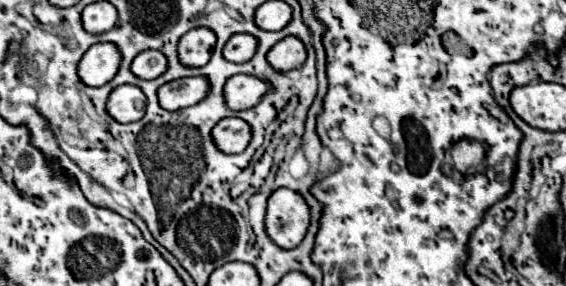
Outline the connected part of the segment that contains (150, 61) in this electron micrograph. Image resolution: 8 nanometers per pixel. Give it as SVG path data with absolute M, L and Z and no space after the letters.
M145 50L145 52L137 54L135 60L131 62L131 72L141 80L153 80L153 78L161 76L165 72L165 68L167 68L167 60L157 50Z

